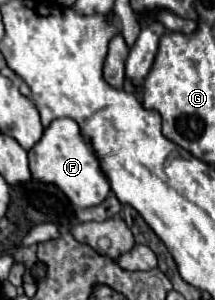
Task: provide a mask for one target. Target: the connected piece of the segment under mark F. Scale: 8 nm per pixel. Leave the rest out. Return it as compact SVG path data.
M56 119L50 123L50 127L44 129L44 135L36 147L28 151L30 159L30 171L32 177L44 183L58 185L66 197L72 201L74 207L86 209L102 203L106 195L110 193L108 179L100 171L98 159L90 147L90 143L80 135L78 125L72 119Z

